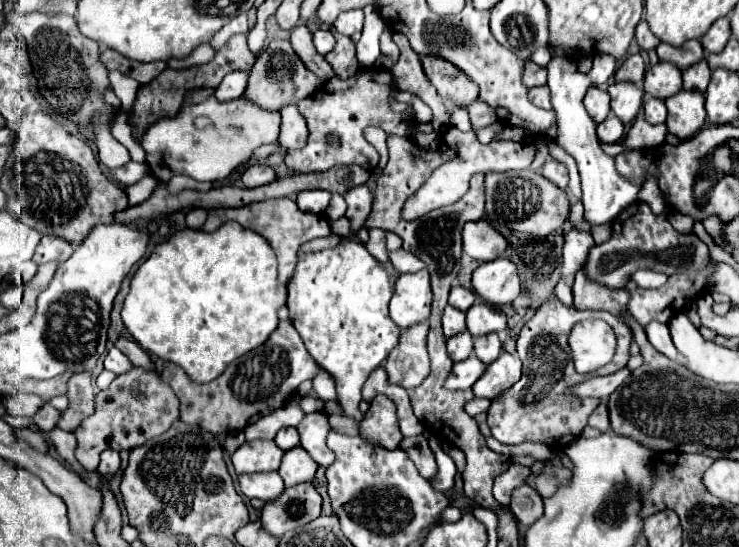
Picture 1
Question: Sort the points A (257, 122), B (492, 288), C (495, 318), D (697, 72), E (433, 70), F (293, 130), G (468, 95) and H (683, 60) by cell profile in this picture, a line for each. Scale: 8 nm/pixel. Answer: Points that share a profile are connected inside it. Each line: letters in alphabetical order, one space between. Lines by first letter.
A
B
C
D
E G
F
H

